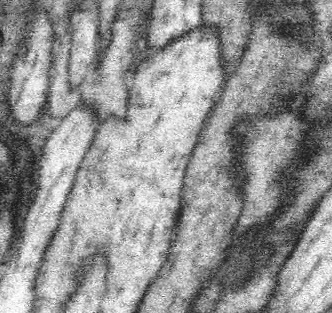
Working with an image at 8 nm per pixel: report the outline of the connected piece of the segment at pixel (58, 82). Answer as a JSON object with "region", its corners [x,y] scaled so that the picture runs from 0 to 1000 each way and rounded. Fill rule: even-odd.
{"region":[[[184,109],[169,147],[163,185],[163,249],[145,278],[142,332],[148,367],[172,396],[193,371],[202,371],[244,323],[238,288],[220,288],[202,265],[202,211],[208,211],[214,109]]]}

